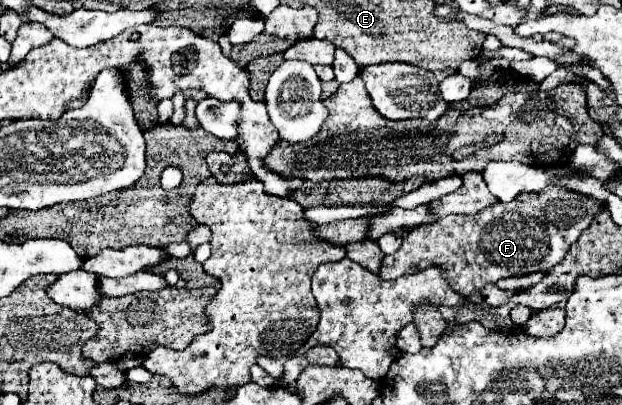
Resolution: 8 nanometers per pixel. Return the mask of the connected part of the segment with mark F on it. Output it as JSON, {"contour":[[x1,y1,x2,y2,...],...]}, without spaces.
{"contour":[[558,185,546,187,542,193,520,193,510,203,496,203,478,211,476,215,448,215,432,225,422,225,420,229,412,229,404,235,402,247,394,255,386,255,380,277,382,279,398,279,402,275,418,273,428,267,440,267,448,285,466,297,470,303,482,301,482,289,486,283,496,283,504,277,520,277,528,273,546,273,556,263,560,263,570,245,580,237,580,233,592,223,594,215,602,209,600,203,592,203,590,197,568,191]]}

